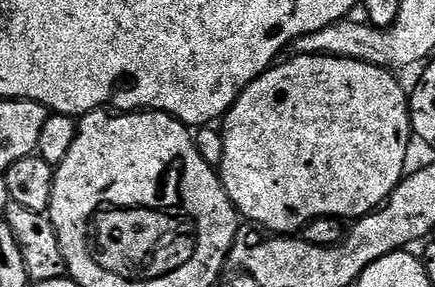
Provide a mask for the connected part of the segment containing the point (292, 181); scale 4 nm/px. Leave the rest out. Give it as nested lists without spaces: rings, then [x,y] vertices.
[[[294,55],[293,60],[289,60],[286,64],[282,62],[274,63],[268,70],[263,73],[259,78],[255,78],[244,90],[239,94],[239,98],[229,108],[229,111],[225,113],[223,117],[223,123],[220,125],[219,131],[223,138],[223,162],[219,169],[219,175],[221,177],[221,185],[227,190],[227,194],[231,198],[231,202],[237,207],[238,217],[244,218],[245,216],[250,225],[256,226],[258,229],[264,230],[270,234],[276,234],[278,236],[293,236],[300,233],[306,226],[309,225],[312,220],[318,220],[324,216],[332,216],[334,218],[360,218],[369,212],[374,212],[376,208],[380,208],[386,200],[389,199],[390,194],[394,192],[401,183],[404,177],[403,162],[407,153],[407,144],[411,135],[410,119],[409,119],[409,99],[406,89],[401,89],[401,84],[396,80],[394,73],[387,68],[380,68],[378,64],[368,64],[362,60],[348,60],[347,58],[339,58],[338,56],[298,56]]]

